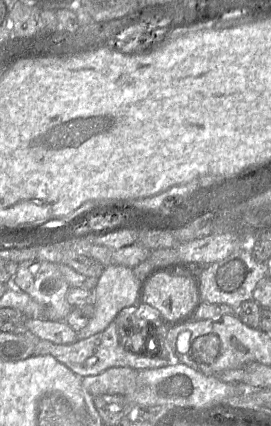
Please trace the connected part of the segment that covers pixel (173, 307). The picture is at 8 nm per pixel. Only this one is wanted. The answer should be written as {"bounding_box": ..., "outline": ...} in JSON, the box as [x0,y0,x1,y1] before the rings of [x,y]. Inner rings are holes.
{"bounding_box":[144,273,198,322],"outline":[[[159,273],[145,287],[144,304],[158,310],[161,316],[170,322],[187,320],[195,313],[198,307],[197,284],[186,276]]]}

